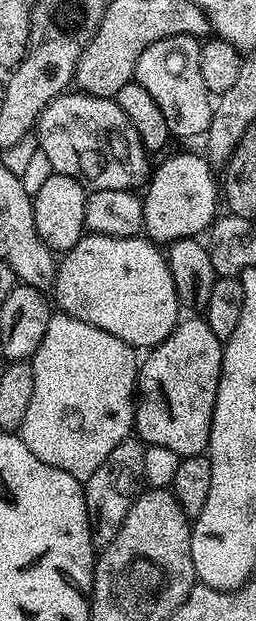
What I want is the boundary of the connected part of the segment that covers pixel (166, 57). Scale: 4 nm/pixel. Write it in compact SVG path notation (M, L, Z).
M175 35L167 39L159 39L159 43L151 43L143 55L139 55L135 79L155 99L159 111L163 111L163 119L167 119L167 127L174 138L197 137L205 135L211 123L214 102L207 91L207 83L203 83L203 75L199 71L199 51L202 42L196 37Z

